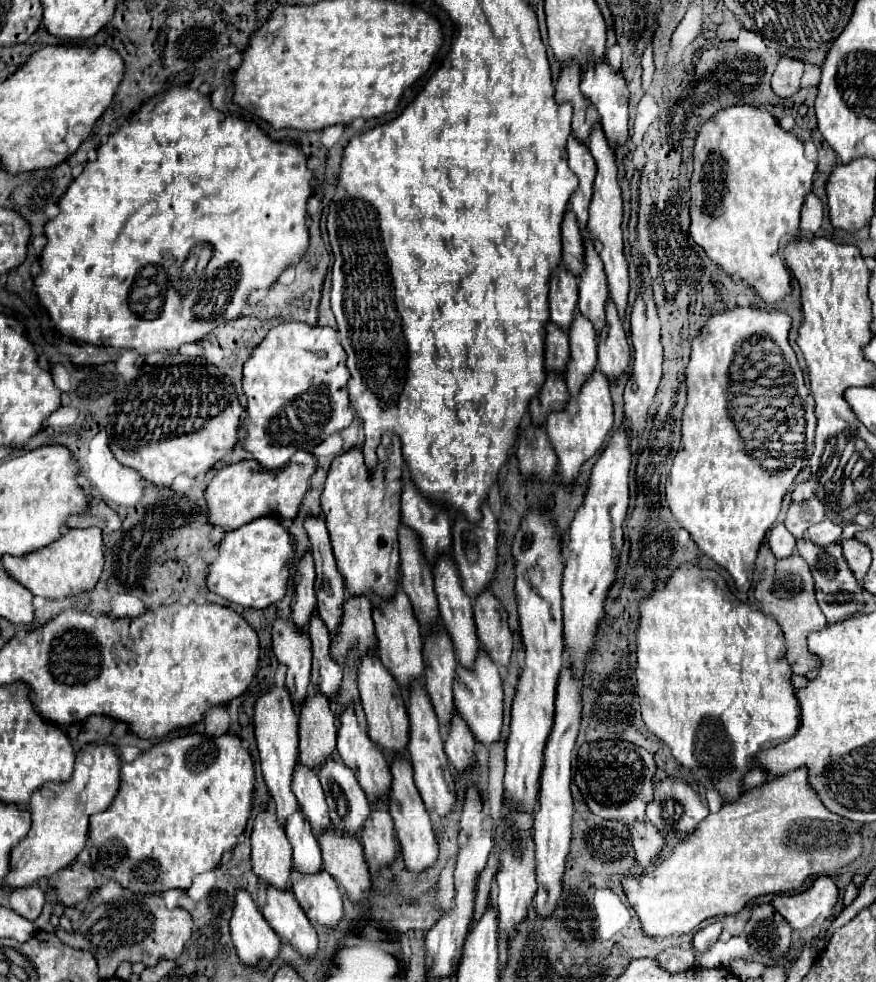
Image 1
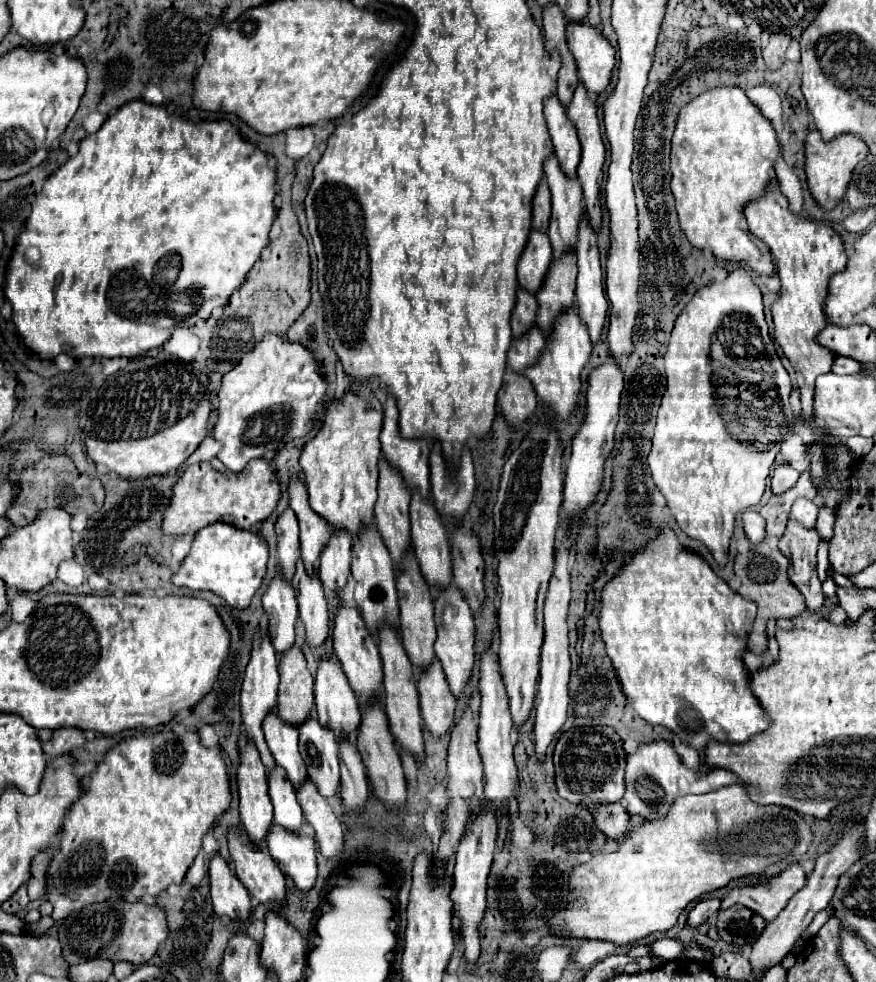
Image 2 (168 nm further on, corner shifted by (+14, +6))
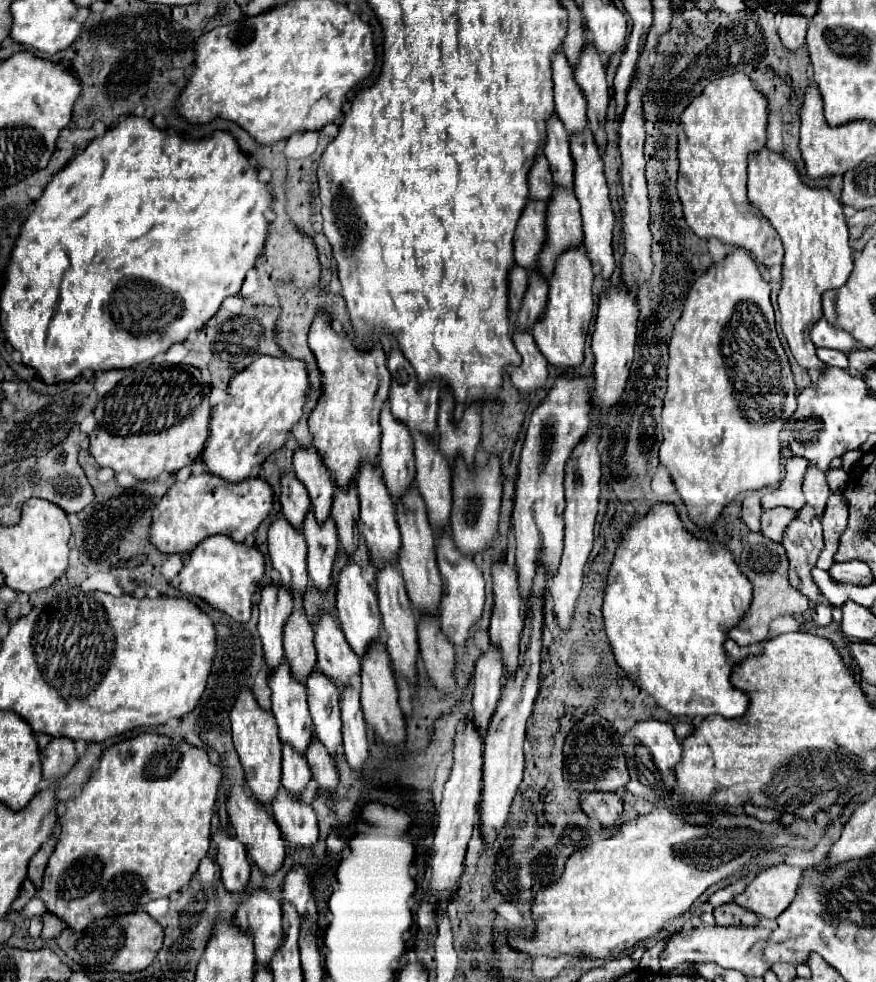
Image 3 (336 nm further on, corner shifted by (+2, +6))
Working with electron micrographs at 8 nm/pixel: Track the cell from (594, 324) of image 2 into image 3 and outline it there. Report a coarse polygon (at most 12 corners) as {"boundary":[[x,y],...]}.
{"boundary":[[592,131],[570,133],[584,245],[614,271],[604,163]]}

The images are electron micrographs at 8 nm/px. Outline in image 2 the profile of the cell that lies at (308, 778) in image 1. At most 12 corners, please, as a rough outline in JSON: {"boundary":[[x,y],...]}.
{"boundary":[[276,711],[262,729],[276,765],[298,789],[308,779],[298,729]]}

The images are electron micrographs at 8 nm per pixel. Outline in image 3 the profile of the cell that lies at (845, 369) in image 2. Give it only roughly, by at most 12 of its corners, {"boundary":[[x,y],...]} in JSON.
{"boundary":[[818,349],[816,355],[828,367],[846,367],[846,355],[840,351]]}

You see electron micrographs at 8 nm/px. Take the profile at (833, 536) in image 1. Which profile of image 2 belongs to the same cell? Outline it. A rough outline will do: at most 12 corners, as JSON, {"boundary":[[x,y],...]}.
{"boundary":[[798,499],[790,517],[806,529],[814,529],[818,507],[814,501]]}

